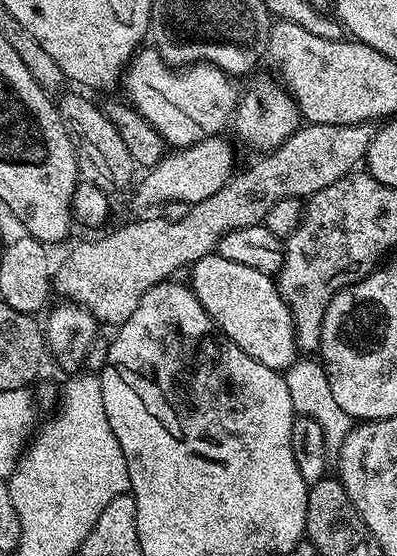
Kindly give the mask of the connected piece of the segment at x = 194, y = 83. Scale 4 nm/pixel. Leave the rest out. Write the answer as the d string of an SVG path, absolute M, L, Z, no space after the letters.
M155 47L136 50L122 74L122 89L128 92L127 100L162 135L165 146L184 149L207 137L221 132L224 120L238 104L238 89L229 74L216 65L189 65L173 67L162 59Z

